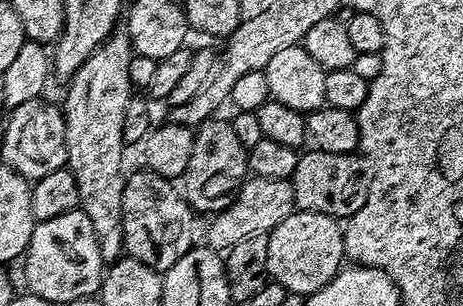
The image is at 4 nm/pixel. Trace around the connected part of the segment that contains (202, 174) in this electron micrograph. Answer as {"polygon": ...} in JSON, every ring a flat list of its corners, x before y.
{"polygon":[[208,118,194,129,193,154,189,154,189,166,185,166,181,177,183,198,196,213,214,214,226,208,228,198,234,197,249,176,248,149,241,146,230,119,214,119]]}

